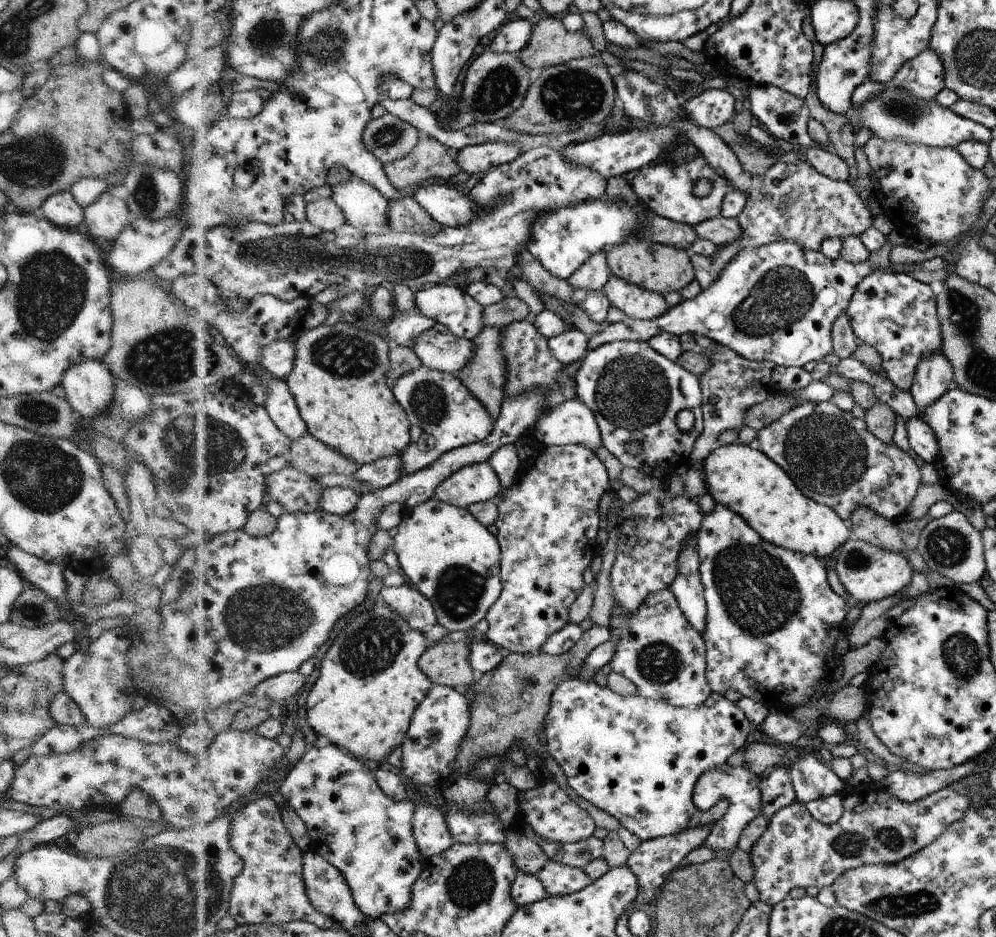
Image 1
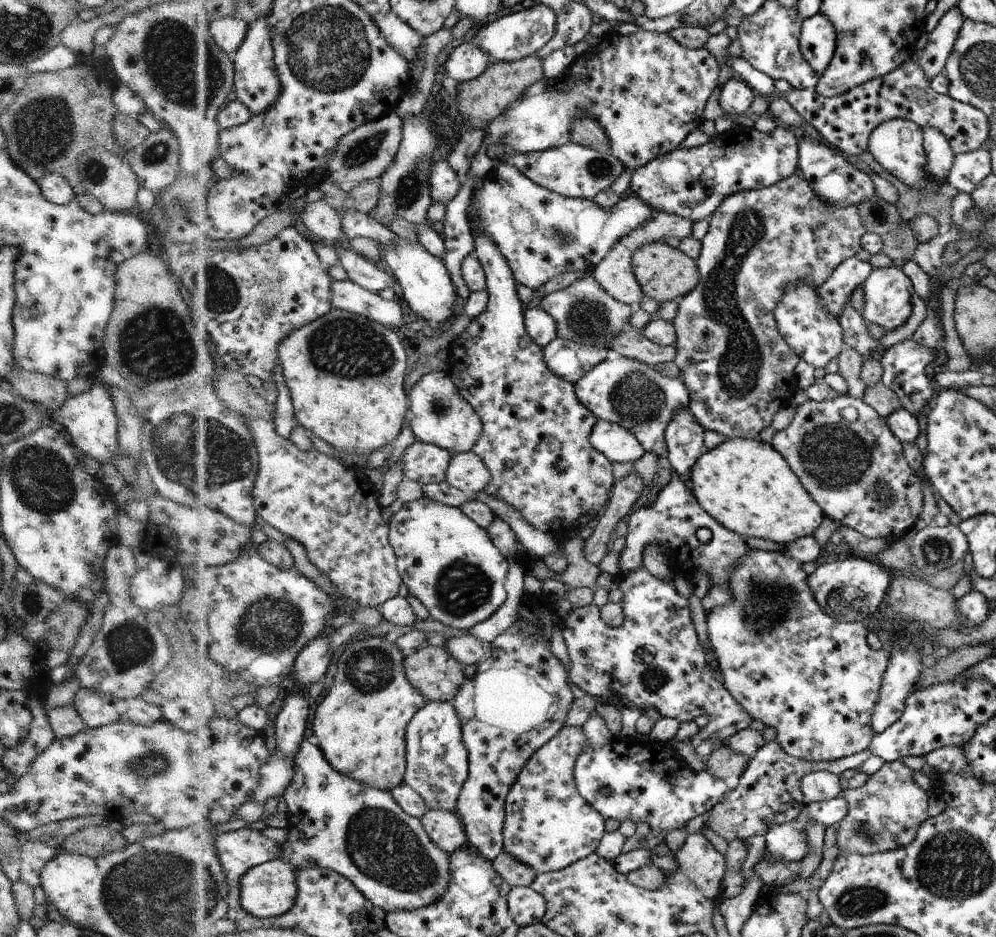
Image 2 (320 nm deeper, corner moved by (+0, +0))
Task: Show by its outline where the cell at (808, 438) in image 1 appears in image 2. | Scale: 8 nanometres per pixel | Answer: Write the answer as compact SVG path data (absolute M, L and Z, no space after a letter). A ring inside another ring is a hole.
M846 394L829 401L808 400L802 403L796 409L795 417L788 428L776 432L771 445L787 459L808 494L819 503L825 515L868 538L883 538L891 544L902 540L904 534L915 526L918 516L923 516L920 476L914 474L908 466L900 441L891 430L887 419L875 407L865 403L863 399L855 399ZM882 483L895 494L895 500L888 505L880 500L882 491L879 488Z

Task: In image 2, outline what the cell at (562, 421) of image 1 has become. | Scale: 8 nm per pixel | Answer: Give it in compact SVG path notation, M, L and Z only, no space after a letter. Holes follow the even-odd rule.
M596 421L590 439L592 446L612 462L635 463L646 453L643 443L631 430L610 421Z

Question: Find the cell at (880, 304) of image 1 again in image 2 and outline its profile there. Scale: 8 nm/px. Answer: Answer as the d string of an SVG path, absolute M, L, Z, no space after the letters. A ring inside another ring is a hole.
M896 265L876 269L864 281L864 310L861 311L867 324L874 322L887 331L893 331L906 324L912 312L912 295L914 294L913 282L908 275Z

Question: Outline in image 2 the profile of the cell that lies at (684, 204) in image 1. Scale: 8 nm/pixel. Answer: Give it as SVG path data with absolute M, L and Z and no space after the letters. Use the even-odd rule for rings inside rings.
M500 164L493 174L484 177L483 186L474 191L472 204L468 212L471 230L488 233L490 238L503 251L503 255L515 273L515 280L531 289L538 290L545 282L562 273L592 274L595 266L610 253L616 241L620 241L631 230L650 221L656 210L648 206L642 199L634 196L621 199L610 210L604 210L594 203L593 199L565 197L538 186L527 176L524 176L515 166Z

